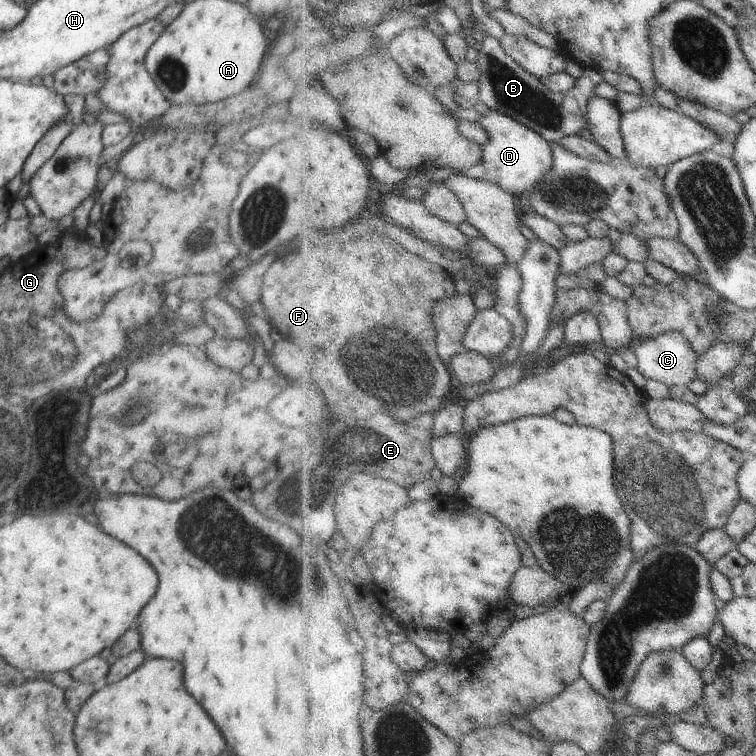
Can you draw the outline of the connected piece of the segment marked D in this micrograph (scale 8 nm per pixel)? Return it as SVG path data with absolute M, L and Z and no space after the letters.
M486 108L478 122L490 133L490 140L482 145L483 160L469 169L462 170L461 173L460 170L452 170L448 176L468 175L500 185L516 196L523 206L529 194L534 193L538 188L540 180L554 168L553 143L533 128L520 122L515 116L496 109Z

